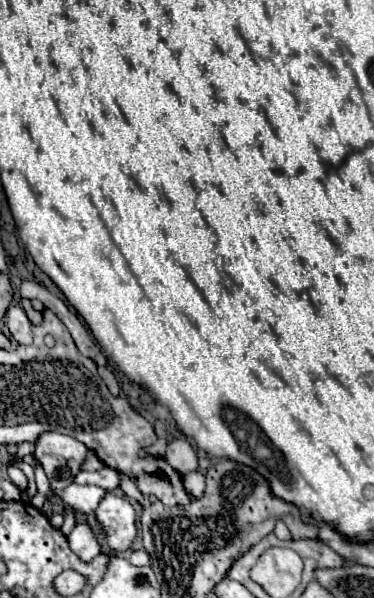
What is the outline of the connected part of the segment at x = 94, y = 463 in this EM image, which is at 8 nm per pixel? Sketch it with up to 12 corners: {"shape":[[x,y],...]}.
{"shape":[[88,451],[80,469],[98,471],[104,463],[96,457],[94,451]]}

